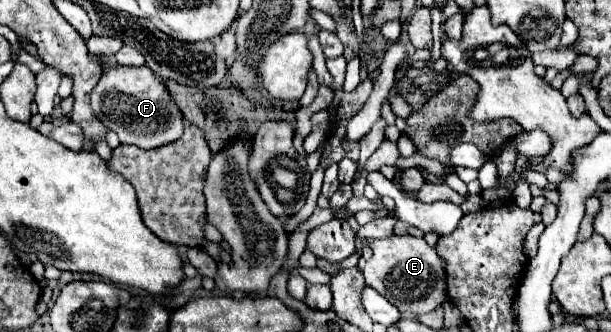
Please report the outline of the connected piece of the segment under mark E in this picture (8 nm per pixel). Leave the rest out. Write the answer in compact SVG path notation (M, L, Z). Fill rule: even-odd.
M393 234L383 240L367 240L367 242L373 250L373 256L367 260L363 268L365 282L367 286L383 294L401 312L411 312L415 316L427 314L447 300L445 270L441 266L441 258L435 252L435 248L431 248L423 238Z

